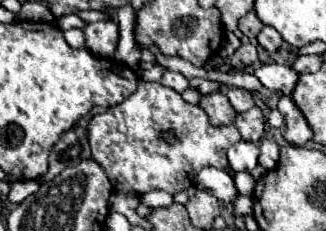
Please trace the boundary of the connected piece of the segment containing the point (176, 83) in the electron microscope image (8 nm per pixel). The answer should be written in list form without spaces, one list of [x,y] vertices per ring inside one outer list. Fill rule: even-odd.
[[[166,72],[160,80],[164,86],[176,90],[176,92],[184,92],[188,88],[188,80],[180,74],[180,72]]]

